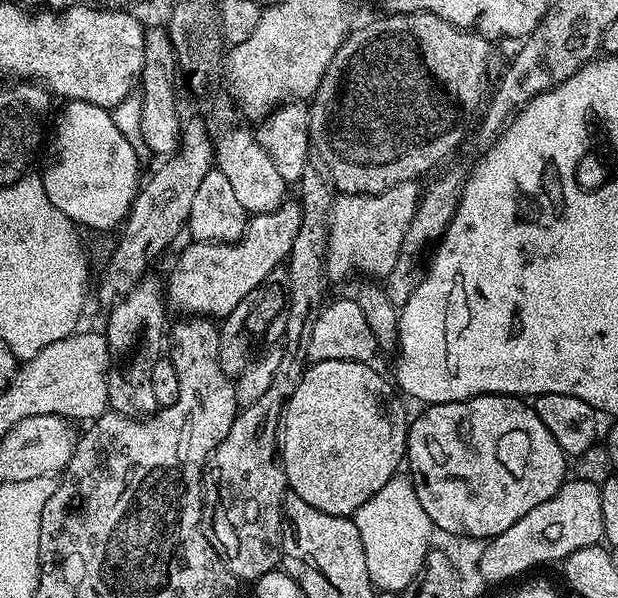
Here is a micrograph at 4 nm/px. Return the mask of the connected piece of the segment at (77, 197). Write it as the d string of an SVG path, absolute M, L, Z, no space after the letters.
M77 99L65 102L63 106L56 119L52 144L48 147L48 164L45 165L44 171L42 170L46 197L50 197L50 205L54 205L54 209L62 209L62 213L66 213L66 217L70 217L72 222L81 228L115 232L128 218L128 210L136 199L136 192L142 186L137 148L124 136L122 129L118 129L113 112L109 108Z

